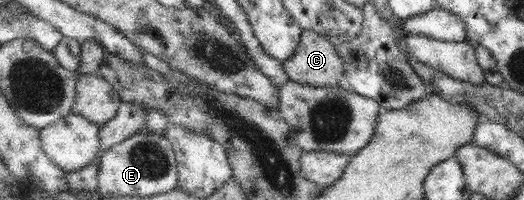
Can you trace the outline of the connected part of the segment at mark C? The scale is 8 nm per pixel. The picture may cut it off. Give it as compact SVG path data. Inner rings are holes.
M303 30L296 53L290 59L284 61L283 64L290 80L300 84L338 89L340 88L340 79L346 77L345 63L339 54L338 47L317 31Z

